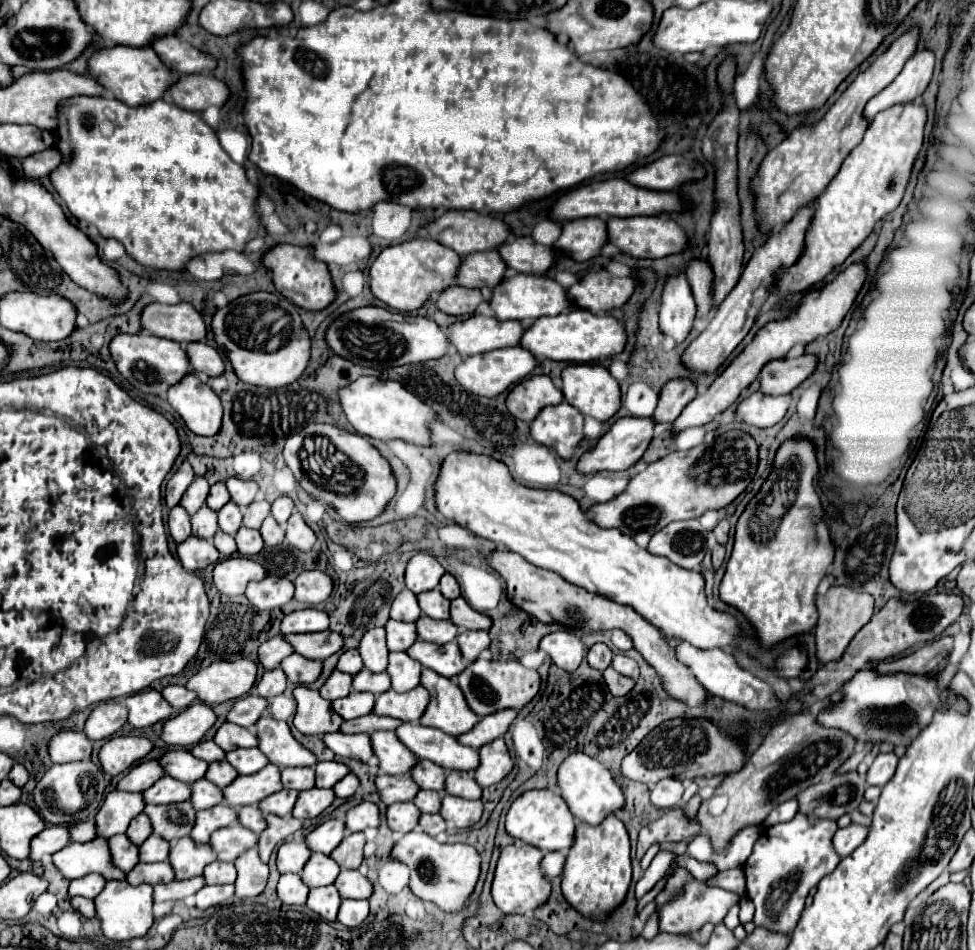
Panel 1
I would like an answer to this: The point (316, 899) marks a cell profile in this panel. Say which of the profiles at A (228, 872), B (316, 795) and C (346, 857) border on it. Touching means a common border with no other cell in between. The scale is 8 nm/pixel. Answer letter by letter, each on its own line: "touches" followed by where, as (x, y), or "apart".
A: apart
B: apart
C: apart

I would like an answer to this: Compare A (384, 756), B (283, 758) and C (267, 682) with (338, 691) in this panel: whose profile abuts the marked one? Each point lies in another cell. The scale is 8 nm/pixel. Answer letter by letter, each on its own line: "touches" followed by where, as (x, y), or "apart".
A: apart
B: apart
C: apart

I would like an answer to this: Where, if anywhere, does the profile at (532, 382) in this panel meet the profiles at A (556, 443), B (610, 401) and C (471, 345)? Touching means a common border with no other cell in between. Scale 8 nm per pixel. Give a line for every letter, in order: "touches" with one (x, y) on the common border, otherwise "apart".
A: touches (546, 406)
B: touches (561, 392)
C: apart

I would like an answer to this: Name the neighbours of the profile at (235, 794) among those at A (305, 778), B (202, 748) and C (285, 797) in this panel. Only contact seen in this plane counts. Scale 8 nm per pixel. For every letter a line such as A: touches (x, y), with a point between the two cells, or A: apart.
A: touches (280, 779)
B: apart
C: touches (270, 794)

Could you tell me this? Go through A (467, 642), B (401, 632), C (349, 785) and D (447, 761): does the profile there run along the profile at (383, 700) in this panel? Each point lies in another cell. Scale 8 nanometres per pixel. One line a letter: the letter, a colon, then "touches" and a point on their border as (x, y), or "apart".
A: apart
B: apart
C: apart
D: touches (410, 721)

